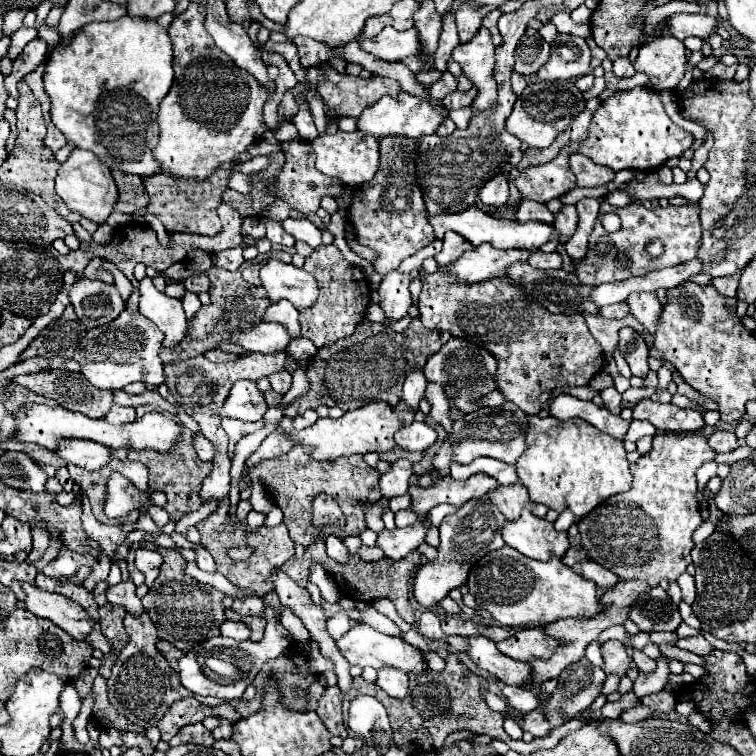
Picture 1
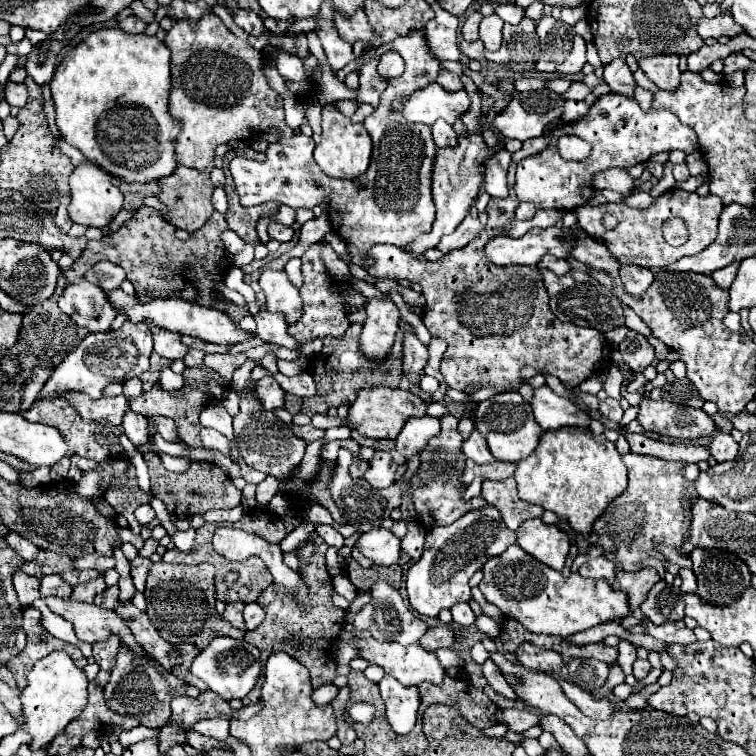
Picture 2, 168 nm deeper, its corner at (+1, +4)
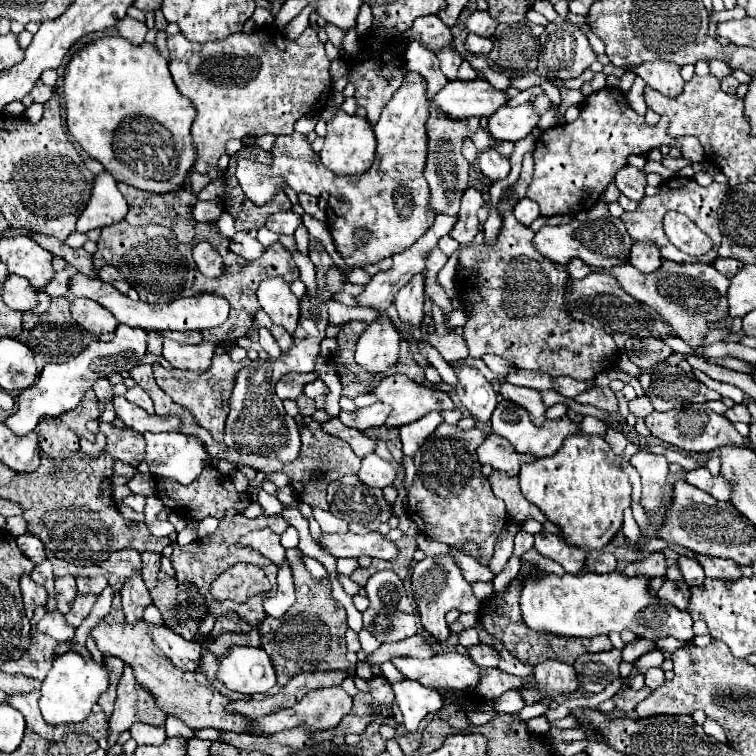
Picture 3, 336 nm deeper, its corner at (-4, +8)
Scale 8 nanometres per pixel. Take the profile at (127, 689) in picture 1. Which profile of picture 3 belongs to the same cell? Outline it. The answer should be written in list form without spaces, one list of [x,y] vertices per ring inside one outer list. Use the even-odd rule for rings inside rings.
[[[124,666],[124,674],[118,684],[118,698],[110,718],[108,746],[112,748],[118,736],[130,730],[134,722],[160,726],[164,724],[164,720],[166,714],[154,704],[154,700],[150,700],[150,692],[142,692],[142,688],[138,688],[138,682],[134,680],[134,674],[130,672],[130,666]]]

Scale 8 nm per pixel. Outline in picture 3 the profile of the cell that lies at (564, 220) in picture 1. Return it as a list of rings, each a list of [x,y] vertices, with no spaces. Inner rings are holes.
[[[664,260],[662,268],[652,274],[644,274],[632,268],[632,264],[620,264],[610,272],[630,296],[656,308],[656,312],[692,348],[698,348],[702,344],[708,332],[708,322],[726,318],[726,288],[730,280],[710,264],[674,264],[670,260]]]

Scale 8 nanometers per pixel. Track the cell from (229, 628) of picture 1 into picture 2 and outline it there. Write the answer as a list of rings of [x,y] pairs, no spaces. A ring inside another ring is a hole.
[[[251,602],[251,604],[245,604],[243,616],[245,616],[245,630],[255,630],[263,622],[265,612],[257,602]]]

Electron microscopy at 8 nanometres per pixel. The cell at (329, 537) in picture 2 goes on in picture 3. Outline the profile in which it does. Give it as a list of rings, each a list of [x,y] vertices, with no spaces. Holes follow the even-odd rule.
[[[314,508],[312,516],[316,518],[316,522],[320,524],[323,533],[340,533],[344,534],[349,531],[348,522],[332,516],[330,512],[322,510],[322,508]]]

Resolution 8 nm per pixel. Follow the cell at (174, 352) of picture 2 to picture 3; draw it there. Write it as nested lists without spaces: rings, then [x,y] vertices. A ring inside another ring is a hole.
[[[164,338],[162,358],[176,370],[190,370],[196,374],[204,374],[214,356],[214,344],[212,342],[200,342],[200,344],[182,344],[174,342],[170,338]]]

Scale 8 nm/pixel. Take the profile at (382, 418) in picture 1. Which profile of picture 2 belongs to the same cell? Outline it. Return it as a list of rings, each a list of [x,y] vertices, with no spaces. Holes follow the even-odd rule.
[[[365,388],[359,392],[357,400],[351,404],[347,418],[343,418],[343,424],[351,424],[361,436],[365,438],[395,438],[399,430],[403,428],[407,418],[413,416],[423,416],[427,410],[427,402],[411,394],[409,390],[399,390],[399,388]]]

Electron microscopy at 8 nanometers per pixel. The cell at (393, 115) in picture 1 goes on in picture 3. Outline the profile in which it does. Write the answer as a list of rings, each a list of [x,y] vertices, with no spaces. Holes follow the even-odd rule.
[[[486,78],[448,82],[436,96],[436,104],[452,118],[490,116],[508,100],[510,96],[496,90]]]

